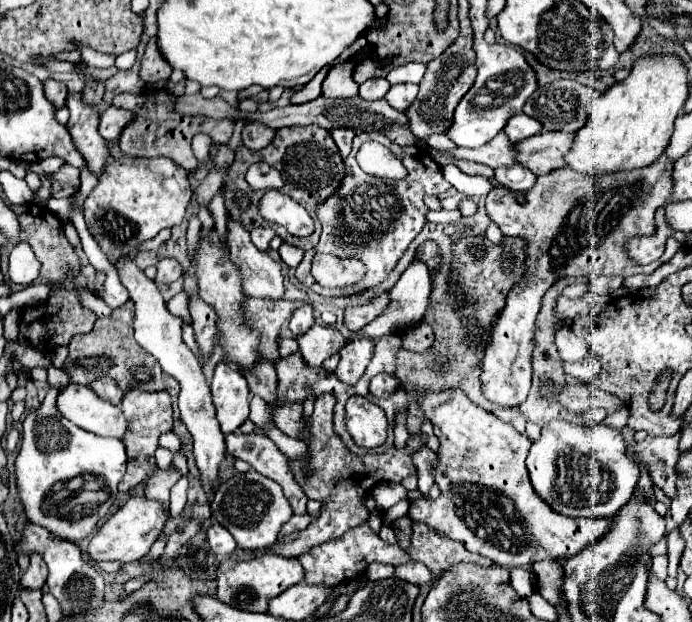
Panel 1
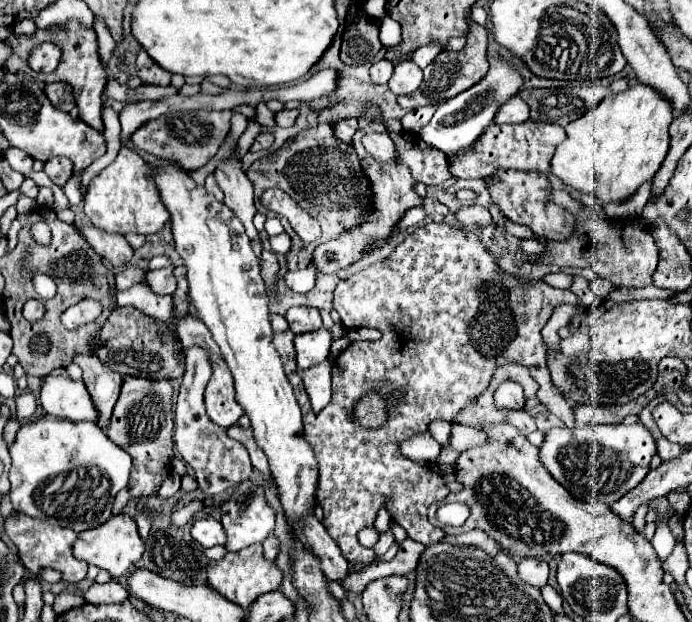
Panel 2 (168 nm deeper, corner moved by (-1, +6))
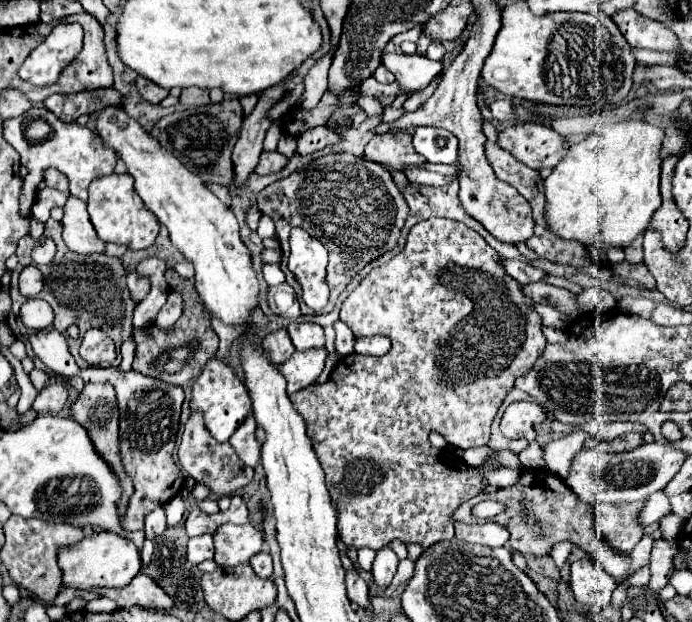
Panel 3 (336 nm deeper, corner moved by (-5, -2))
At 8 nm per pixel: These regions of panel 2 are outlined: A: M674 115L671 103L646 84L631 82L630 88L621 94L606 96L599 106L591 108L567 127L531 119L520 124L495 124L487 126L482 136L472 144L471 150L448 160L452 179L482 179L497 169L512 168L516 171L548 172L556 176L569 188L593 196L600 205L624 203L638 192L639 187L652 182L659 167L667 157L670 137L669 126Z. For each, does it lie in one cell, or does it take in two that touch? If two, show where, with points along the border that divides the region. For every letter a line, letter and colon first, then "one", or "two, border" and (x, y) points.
A: two, border (564, 127), (565, 138), (555, 149), (551, 157), (550, 169)

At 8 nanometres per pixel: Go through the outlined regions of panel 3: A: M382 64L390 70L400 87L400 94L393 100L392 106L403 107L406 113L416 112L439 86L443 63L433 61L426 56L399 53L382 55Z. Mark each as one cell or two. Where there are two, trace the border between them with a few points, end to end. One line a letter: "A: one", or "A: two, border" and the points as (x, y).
A: two, border (440, 74), (437, 74), (421, 91), (413, 93), (402, 106)

